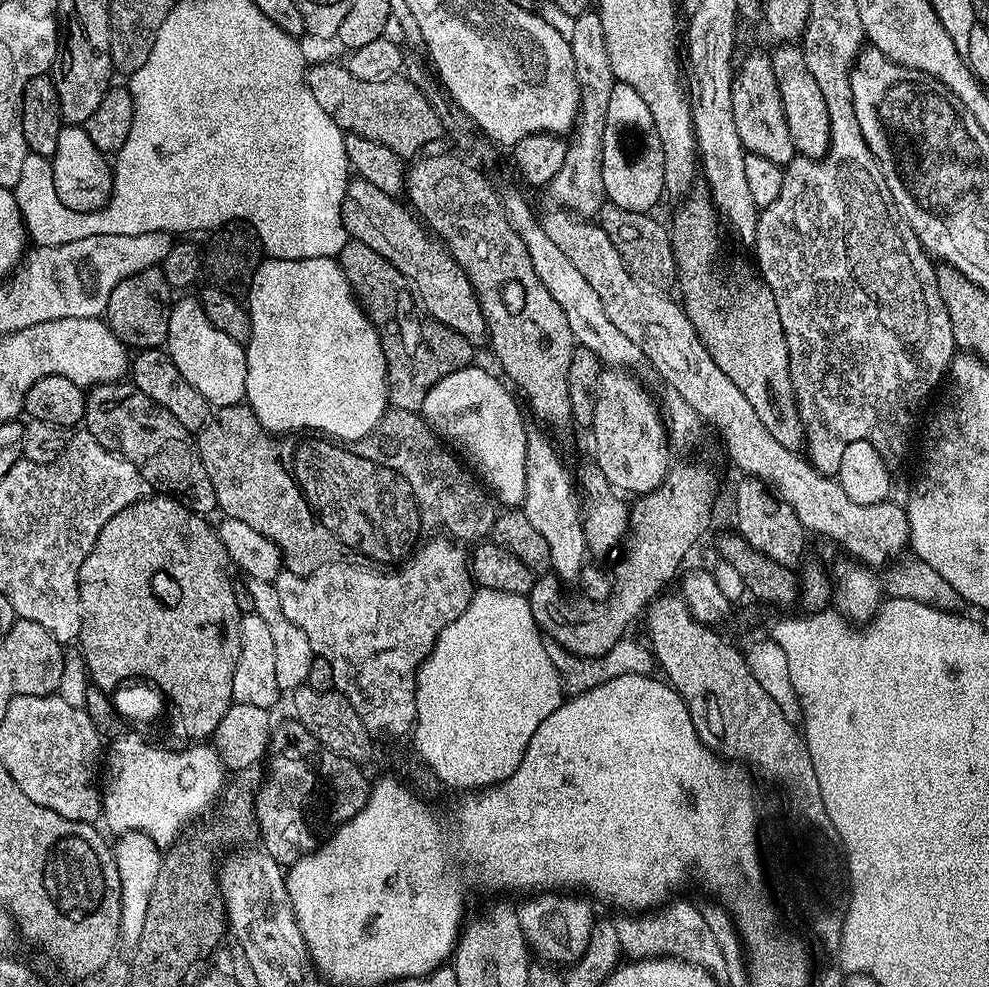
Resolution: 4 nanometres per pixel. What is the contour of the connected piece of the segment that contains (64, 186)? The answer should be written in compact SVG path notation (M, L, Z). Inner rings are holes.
M64 126L58 134L58 147L50 158L54 190L61 205L69 212L97 212L112 196L113 165L105 153L90 142L83 126Z

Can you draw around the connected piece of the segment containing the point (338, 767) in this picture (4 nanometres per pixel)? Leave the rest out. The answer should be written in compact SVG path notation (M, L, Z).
M289 718L285 724L277 723L272 729L272 740L268 743L264 782L256 796L257 826L259 828L259 839L262 843L264 842L262 844L263 851L268 852L270 858L274 858L281 866L291 866L292 863L301 860L306 854L316 851L318 845L327 840L335 829L342 827L346 822L350 822L350 818L354 818L354 814L358 814L358 810L362 810L362 806L366 806L370 791L370 780L364 777L364 770L361 765L355 764L350 758L342 758L342 754L334 754L329 748L322 746L318 742L318 738L314 738L314 734L310 734L310 730L306 730L306 726L302 726L299 720Z

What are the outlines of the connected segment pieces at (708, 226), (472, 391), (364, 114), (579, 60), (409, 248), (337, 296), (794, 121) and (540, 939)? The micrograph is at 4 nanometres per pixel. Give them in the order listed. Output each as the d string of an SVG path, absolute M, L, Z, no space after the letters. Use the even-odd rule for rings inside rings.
M693 191L681 204L684 205L676 212L676 225L671 225L670 235L678 285L684 295L684 313L690 318L710 358L718 362L718 370L746 394L767 432L777 442L782 442L786 450L800 452L805 447L804 427L798 414L790 378L790 354L774 294L751 267L732 268L724 277L717 272L716 255L720 252L720 240L716 237L718 213L707 191Z
M469 366L446 374L446 378L442 378L442 382L438 382L438 386L434 386L430 394L426 394L422 415L449 449L455 450L461 457L468 456L467 463L475 469L489 493L501 505L520 506L523 505L526 494L526 446L529 429L524 428L524 416L512 397L513 389L499 375L491 376L486 369L476 367Z
M320 62L309 67L307 82L318 106L322 107L345 133L352 132L370 138L371 141L382 142L382 146L390 146L390 150L394 150L394 154L401 158L421 155L429 147L427 138L434 140L442 134L442 122L431 104L432 100L405 75L388 78L383 82L367 82L350 74L347 65L343 63Z
M589 10L576 17L574 38L570 43L580 83L578 131L571 137L566 158L562 161L558 174L554 174L550 191L556 199L553 201L559 207L575 212L581 218L592 218L606 203L602 186L602 134L606 126L606 106L610 106L610 90L614 90L618 83L615 74L610 70L610 58L599 11Z
M349 179L342 210L349 237L382 254L394 270L404 275L414 289L419 307L423 311L425 308L431 319L450 326L450 330L462 334L473 346L480 346L488 340L488 327L470 278L448 253L444 241L429 231L425 221L407 203L400 202L369 180Z
M327 256L326 258L302 258L301 260L274 260L271 258L261 259L259 266L256 268L255 274L252 275L252 283L248 285L246 289L246 307L248 310L248 320L252 324L250 326L250 334L248 335L248 342L246 345L246 390L244 395L246 397L247 404L254 410L254 414L260 420L260 425L263 426L269 434L300 434L303 428L309 428L309 433L323 434L328 438L335 438L340 442L351 442L353 440L361 440L363 436L368 436L378 426L378 422L383 418L386 409L389 407L388 402L388 363L384 357L384 351L382 350L382 342L380 341L380 335L375 326L370 322L368 315L364 313L363 308L360 306L359 300L356 299L355 294L352 293L352 287L350 282L346 278L346 274L340 268L339 259Z
M784 42L773 52L770 52L774 78L778 82L778 94L782 98L782 110L786 114L786 127L790 129L790 138L794 141L797 153L810 157L812 160L821 160L830 146L830 114L826 114L826 98L822 98L822 89L814 74L806 67L803 47L796 42Z
M551 890L537 892L521 900L524 901L519 901L516 913L518 922L522 922L524 941L535 955L536 952L540 955L537 957L541 961L553 966L571 966L582 958L598 919L597 913L592 913L593 905L583 895Z

